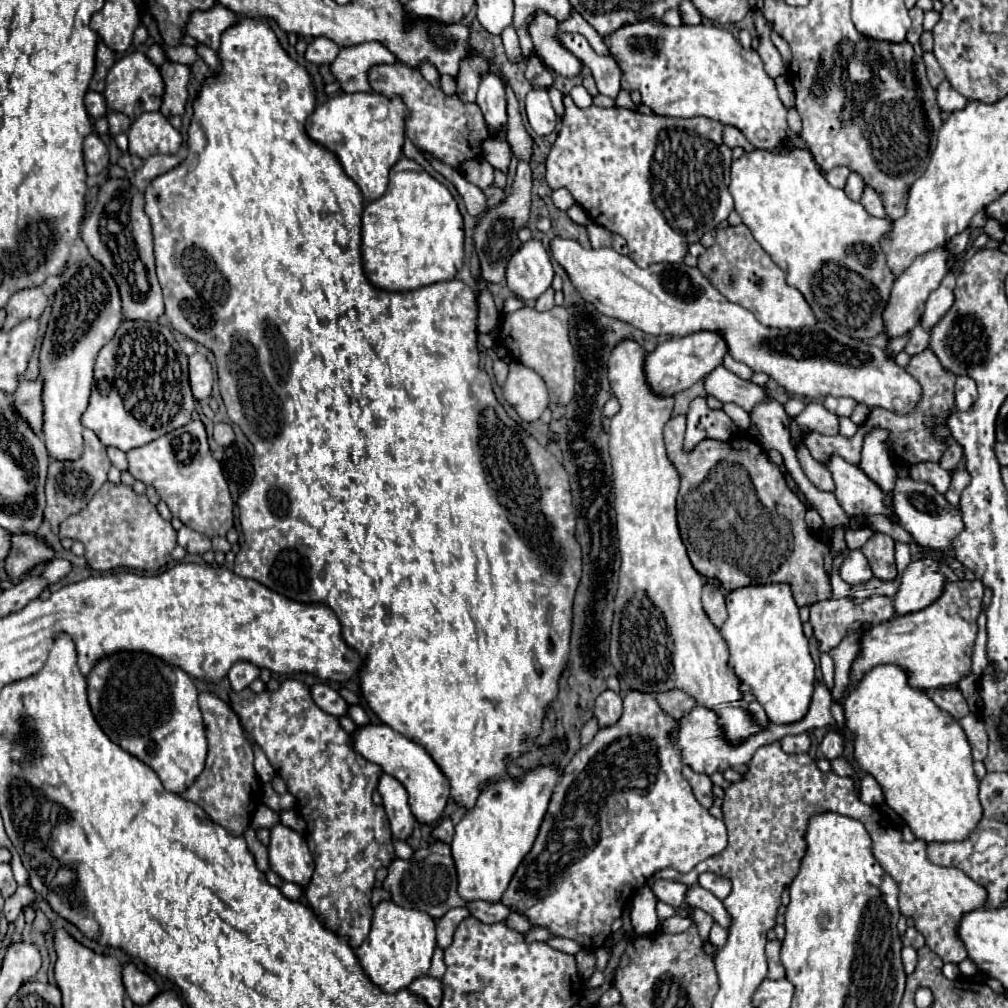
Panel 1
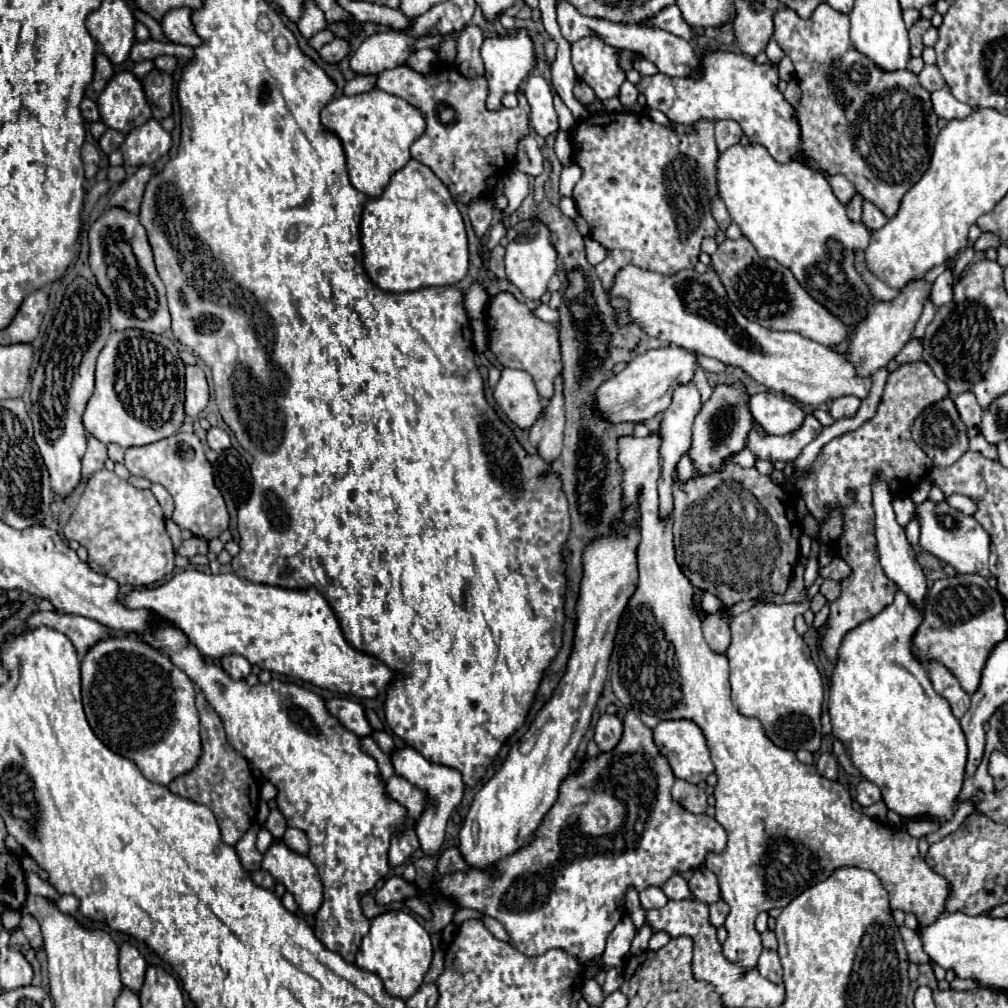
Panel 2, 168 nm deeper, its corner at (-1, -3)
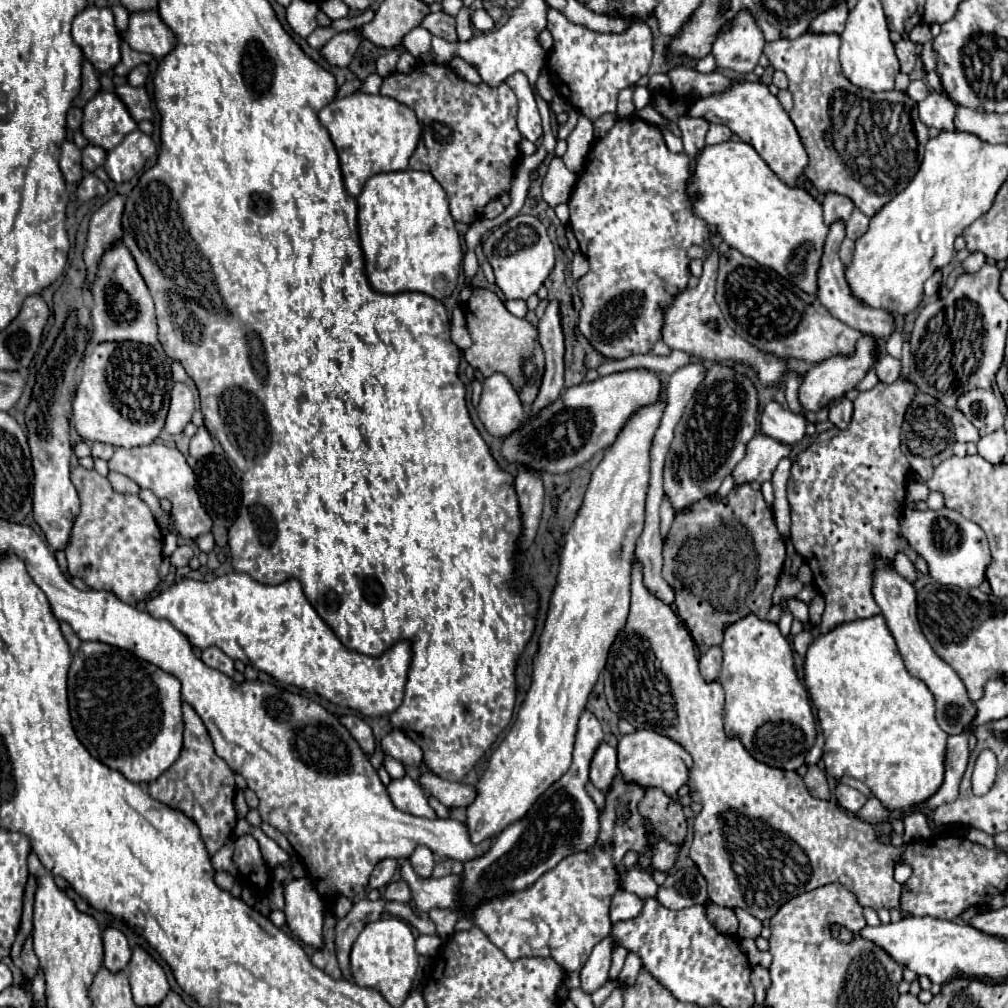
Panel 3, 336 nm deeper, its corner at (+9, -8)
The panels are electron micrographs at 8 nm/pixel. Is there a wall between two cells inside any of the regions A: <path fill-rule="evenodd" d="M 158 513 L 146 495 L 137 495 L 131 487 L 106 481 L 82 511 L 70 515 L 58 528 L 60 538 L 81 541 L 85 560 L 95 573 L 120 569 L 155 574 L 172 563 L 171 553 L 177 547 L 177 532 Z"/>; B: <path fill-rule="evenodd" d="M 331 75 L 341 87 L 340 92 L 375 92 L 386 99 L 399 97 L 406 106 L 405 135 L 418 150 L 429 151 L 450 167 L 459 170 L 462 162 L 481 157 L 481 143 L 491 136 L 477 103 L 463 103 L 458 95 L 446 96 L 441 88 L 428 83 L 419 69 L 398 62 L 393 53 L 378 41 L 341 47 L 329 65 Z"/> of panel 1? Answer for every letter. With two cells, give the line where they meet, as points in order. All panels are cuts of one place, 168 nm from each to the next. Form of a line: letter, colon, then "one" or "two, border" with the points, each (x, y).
A: one
B: two, border (397, 60), (390, 63), (374, 64), (367, 71), (368, 84), (373, 91)

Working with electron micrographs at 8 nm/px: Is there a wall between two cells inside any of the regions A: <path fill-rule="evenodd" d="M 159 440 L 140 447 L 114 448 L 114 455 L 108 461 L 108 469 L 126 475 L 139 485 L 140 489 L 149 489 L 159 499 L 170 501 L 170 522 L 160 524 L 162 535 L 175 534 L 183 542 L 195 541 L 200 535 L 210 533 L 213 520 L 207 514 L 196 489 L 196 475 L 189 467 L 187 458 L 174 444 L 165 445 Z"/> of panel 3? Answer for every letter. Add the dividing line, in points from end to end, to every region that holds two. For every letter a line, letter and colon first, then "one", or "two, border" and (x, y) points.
A: one

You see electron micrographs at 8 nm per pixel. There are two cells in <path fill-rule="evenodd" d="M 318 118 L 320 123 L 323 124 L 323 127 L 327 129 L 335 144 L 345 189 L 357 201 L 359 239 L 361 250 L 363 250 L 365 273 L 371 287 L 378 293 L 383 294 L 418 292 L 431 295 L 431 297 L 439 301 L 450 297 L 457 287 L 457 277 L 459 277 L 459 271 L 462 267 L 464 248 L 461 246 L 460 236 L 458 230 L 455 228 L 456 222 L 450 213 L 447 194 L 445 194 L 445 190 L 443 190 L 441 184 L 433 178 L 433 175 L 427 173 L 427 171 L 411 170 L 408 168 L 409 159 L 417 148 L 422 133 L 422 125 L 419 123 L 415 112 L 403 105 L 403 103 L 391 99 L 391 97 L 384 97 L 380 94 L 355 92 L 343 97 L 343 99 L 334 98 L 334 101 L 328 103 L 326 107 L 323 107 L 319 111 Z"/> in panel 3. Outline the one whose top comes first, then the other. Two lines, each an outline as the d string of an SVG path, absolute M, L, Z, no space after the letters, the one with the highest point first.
M355 92L343 99L334 98L319 111L318 118L335 144L345 189L355 198L362 193L363 186L373 175L407 169L422 133L422 125L412 109L380 94Z
M392 171L373 175L356 198L358 232L365 273L378 293L418 292L439 301L457 287L464 248L441 184L427 171Z

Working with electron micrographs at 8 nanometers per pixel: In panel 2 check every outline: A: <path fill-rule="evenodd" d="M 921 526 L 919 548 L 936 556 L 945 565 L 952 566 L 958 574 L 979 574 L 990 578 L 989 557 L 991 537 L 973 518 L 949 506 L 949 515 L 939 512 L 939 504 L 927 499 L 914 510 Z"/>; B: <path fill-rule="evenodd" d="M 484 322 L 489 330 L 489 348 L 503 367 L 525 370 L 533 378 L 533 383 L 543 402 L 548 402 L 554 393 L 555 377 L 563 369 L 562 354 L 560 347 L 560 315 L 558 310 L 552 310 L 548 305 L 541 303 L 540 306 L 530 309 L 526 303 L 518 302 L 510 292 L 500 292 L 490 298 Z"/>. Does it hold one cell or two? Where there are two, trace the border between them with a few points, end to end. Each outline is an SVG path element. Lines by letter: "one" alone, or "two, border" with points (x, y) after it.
A: one
B: two, border (533, 310), (533, 313), (540, 319), (551, 322), (558, 329)

